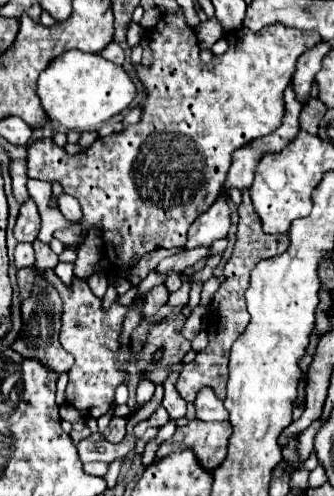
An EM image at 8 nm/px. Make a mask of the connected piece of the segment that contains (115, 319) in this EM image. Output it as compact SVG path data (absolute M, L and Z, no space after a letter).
M26 267L18 271L18 285L20 285L20 297L28 297L30 287L34 281L44 279L48 283L52 283L62 301L64 301L64 315L62 315L62 331L60 331L60 343L62 347L74 355L76 363L70 367L68 375L68 387L66 387L66 403L74 405L84 417L94 417L98 419L100 415L104 415L110 407L110 403L114 401L114 389L120 383L126 383L126 373L116 369L116 355L120 351L120 329L122 329L122 321L124 315L128 311L128 307L122 307L118 303L114 303L110 307L110 311L102 311L100 309L100 299L94 297L94 293L90 291L86 281L74 279L72 289L66 289L62 285L62 281L56 277L56 273L52 271L44 271L42 275L38 275L34 271L34 267Z

